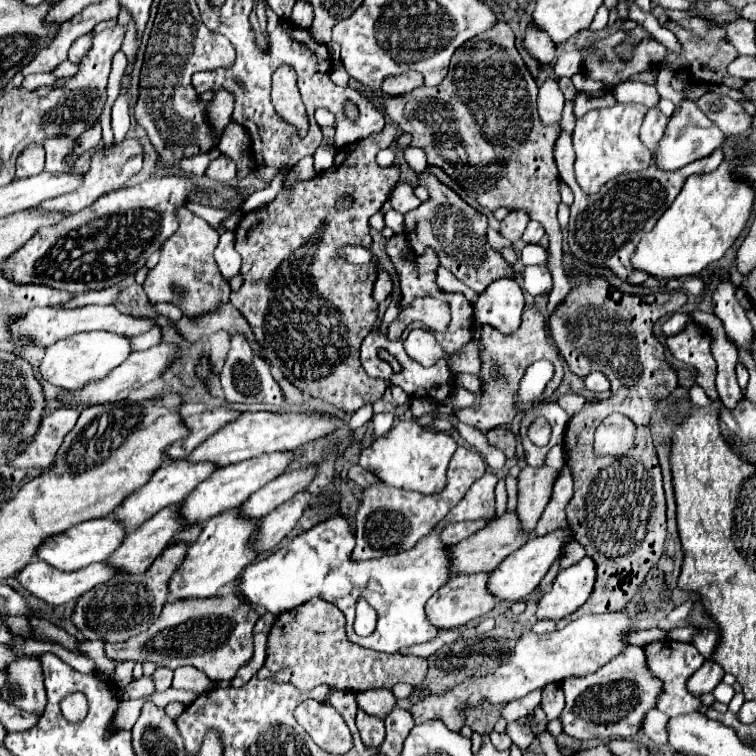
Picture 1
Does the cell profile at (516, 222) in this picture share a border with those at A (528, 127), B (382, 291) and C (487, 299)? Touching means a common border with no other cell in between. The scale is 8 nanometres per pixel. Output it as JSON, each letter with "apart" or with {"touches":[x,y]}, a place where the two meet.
{"A":{"touches":[523,210]},"B":"apart","C":"apart"}

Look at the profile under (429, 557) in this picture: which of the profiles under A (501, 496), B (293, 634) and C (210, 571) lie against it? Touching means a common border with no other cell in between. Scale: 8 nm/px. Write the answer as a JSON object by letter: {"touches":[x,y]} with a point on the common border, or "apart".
{"A":{"touches":[494,499]},"B":{"touches":[344,624]},"C":{"touches":[245,568]}}

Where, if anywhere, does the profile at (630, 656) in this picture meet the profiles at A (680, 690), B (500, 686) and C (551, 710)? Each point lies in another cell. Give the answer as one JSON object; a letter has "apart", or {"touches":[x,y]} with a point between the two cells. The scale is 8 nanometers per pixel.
{"A":{"touches":[654,675]},"B":{"touches":[597,668]},"C":{"touches":[565,700]}}

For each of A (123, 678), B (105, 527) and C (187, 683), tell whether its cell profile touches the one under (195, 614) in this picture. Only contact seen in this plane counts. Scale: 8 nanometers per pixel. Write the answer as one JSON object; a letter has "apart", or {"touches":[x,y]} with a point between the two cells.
{"A":{"touches":[125,660]},"B":"apart","C":{"touches":[200,670]}}

